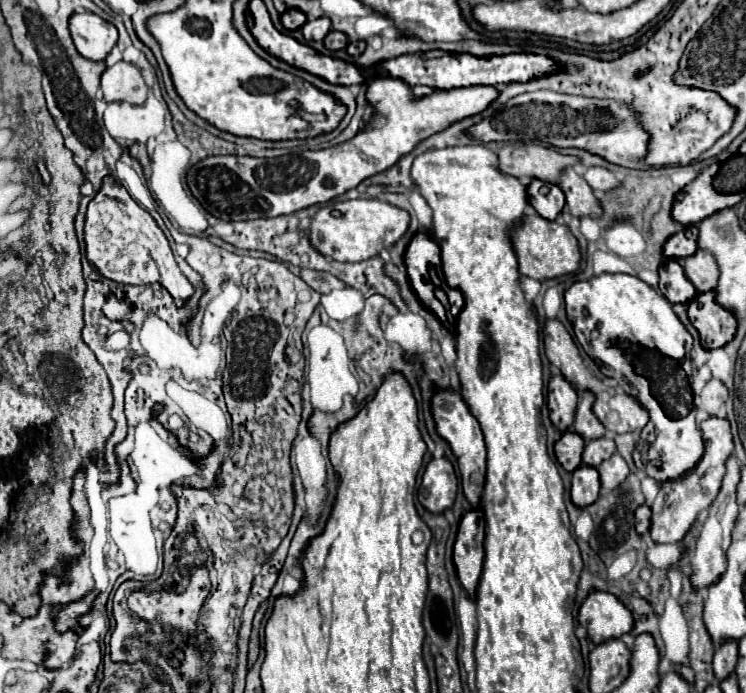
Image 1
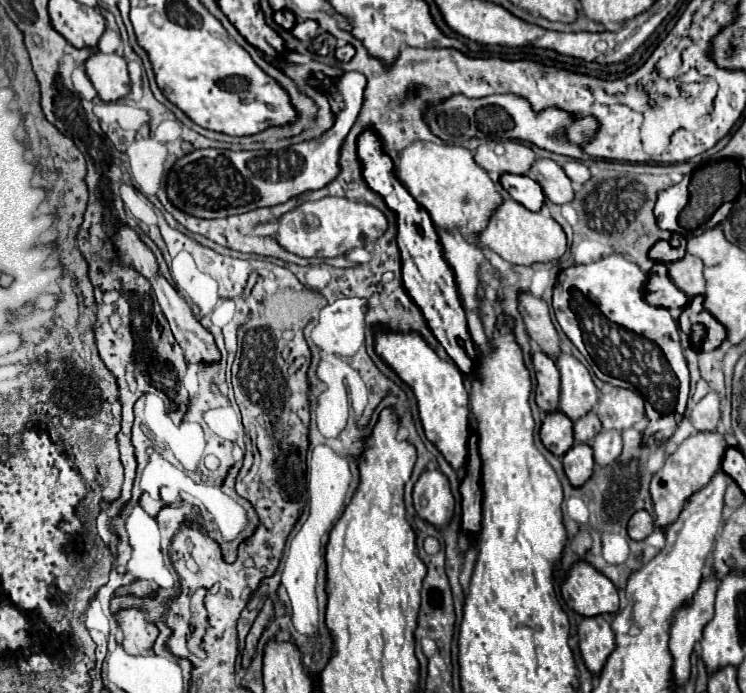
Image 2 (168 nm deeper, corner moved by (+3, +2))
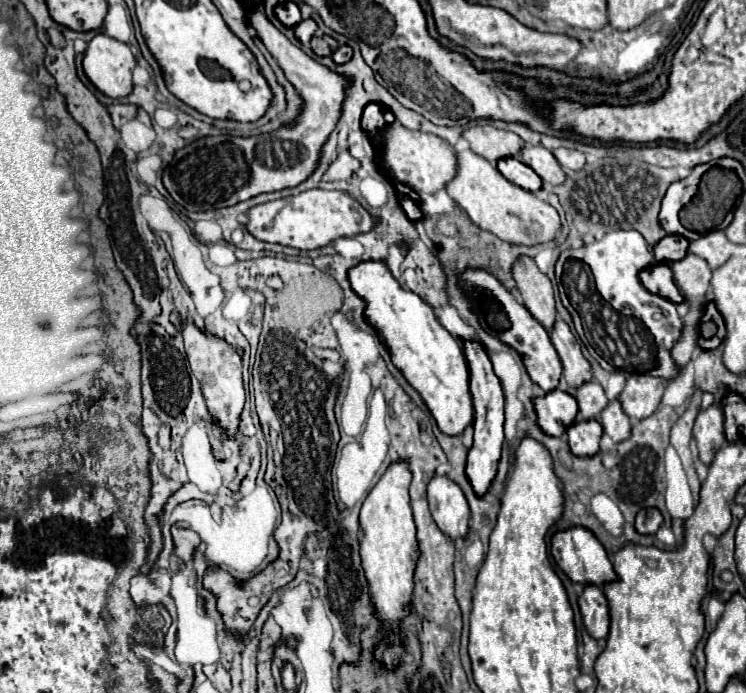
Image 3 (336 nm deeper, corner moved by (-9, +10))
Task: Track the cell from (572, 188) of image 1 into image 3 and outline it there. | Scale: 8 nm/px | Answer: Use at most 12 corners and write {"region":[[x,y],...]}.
{"region":[[526,146],[520,160],[558,186],[566,172],[544,146]]}

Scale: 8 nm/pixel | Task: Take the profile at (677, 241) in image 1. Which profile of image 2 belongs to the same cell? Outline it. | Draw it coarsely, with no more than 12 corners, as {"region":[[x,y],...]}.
{"region":[[674,234],[648,252],[650,260],[676,262],[686,254],[686,238]]}

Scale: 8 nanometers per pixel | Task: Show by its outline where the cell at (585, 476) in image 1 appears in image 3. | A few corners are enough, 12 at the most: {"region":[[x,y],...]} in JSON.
{"region":[[596,420],[568,428],[570,450],[580,458],[600,452]]}

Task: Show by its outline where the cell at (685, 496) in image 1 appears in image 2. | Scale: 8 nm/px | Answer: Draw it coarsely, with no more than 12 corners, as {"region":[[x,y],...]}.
{"region":[[718,432],[686,438],[650,482],[656,526],[720,470]]}

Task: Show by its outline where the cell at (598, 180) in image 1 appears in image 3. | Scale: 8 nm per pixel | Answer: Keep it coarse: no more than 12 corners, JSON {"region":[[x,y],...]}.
{"region":[[556,148],[554,154],[566,170],[580,170],[586,156],[578,150]]}

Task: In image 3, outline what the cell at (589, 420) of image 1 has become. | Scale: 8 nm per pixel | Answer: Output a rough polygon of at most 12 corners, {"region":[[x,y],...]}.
{"region":[[556,320],[550,338],[570,390],[594,378],[576,336]]}

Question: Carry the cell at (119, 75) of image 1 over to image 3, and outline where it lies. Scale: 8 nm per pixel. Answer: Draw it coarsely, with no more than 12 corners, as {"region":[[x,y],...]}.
{"region":[[96,34],[84,72],[110,98],[132,92],[128,44]]}

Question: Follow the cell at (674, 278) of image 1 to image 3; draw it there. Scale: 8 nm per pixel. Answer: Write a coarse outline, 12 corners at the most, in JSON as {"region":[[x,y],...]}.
{"region":[[652,264],[640,282],[652,294],[684,302],[668,264]]}

